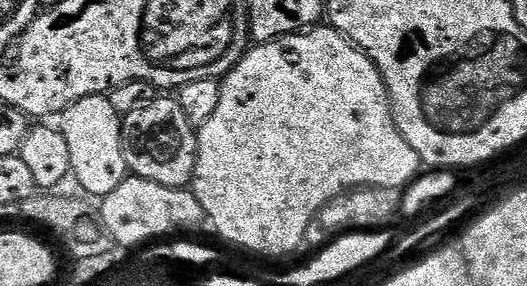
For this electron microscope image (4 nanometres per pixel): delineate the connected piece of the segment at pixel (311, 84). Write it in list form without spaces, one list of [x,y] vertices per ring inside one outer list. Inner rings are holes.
[[[318,24],[300,34],[288,34],[254,45],[245,51],[234,70],[225,75],[219,92],[219,108],[215,108],[211,120],[204,122],[197,130],[197,163],[191,189],[199,204],[209,210],[208,221],[212,226],[221,226],[229,238],[237,238],[237,242],[245,242],[245,246],[253,246],[253,250],[269,250],[278,254],[280,250],[293,250],[293,246],[299,245],[301,230],[305,230],[305,222],[309,222],[309,211],[321,206],[321,201],[329,198],[331,192],[341,190],[341,186],[352,182],[382,182],[385,186],[397,186],[397,182],[405,182],[405,178],[416,179],[420,170],[423,170],[421,158],[411,148],[411,144],[407,144],[395,124],[389,93],[376,64],[340,30],[328,24]]]

